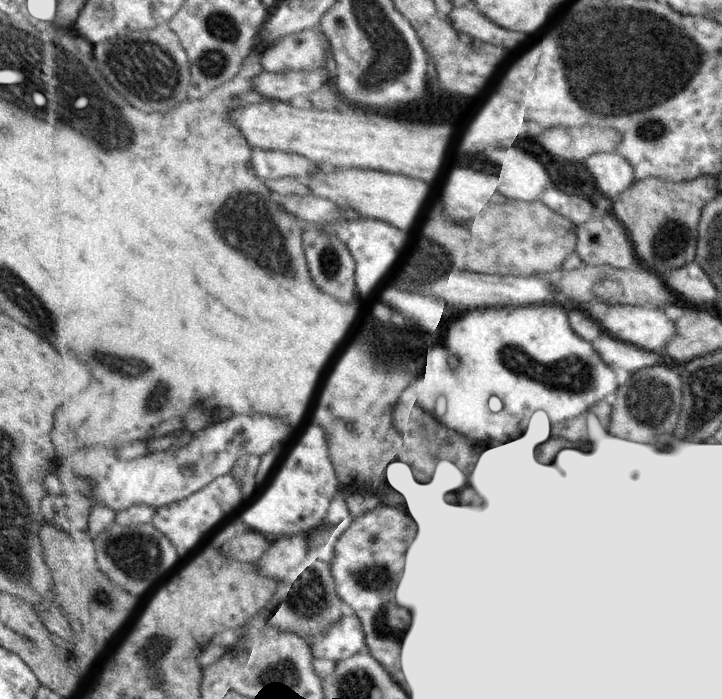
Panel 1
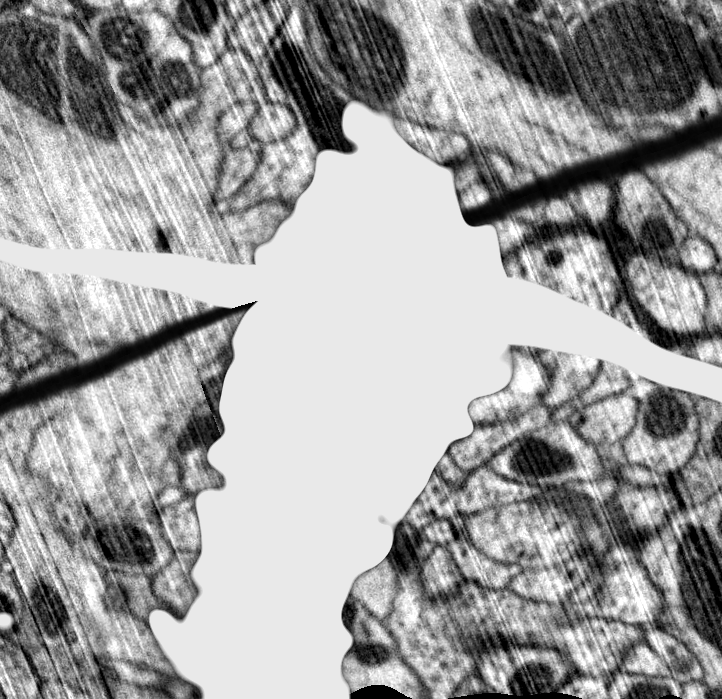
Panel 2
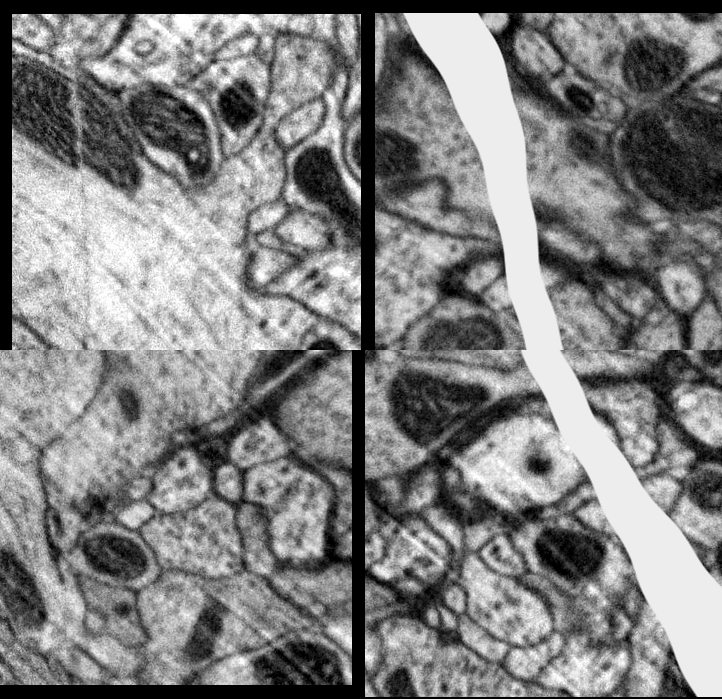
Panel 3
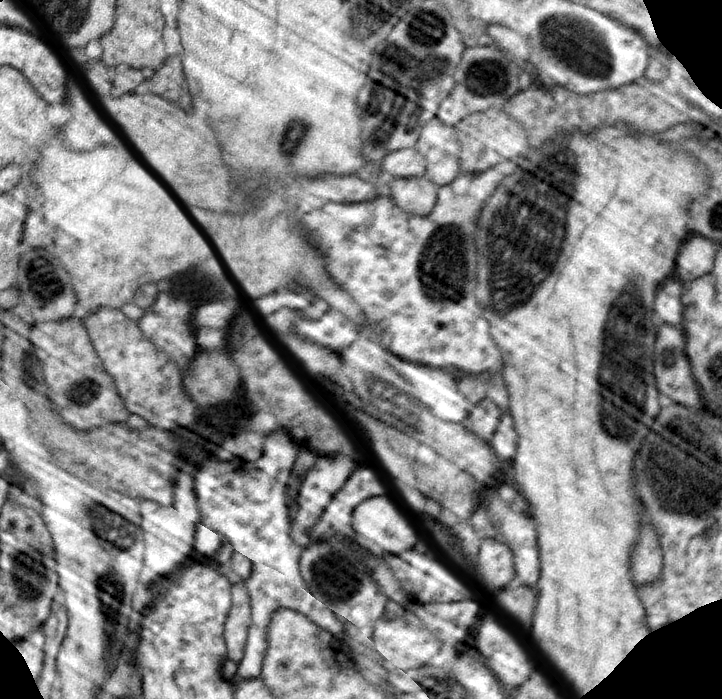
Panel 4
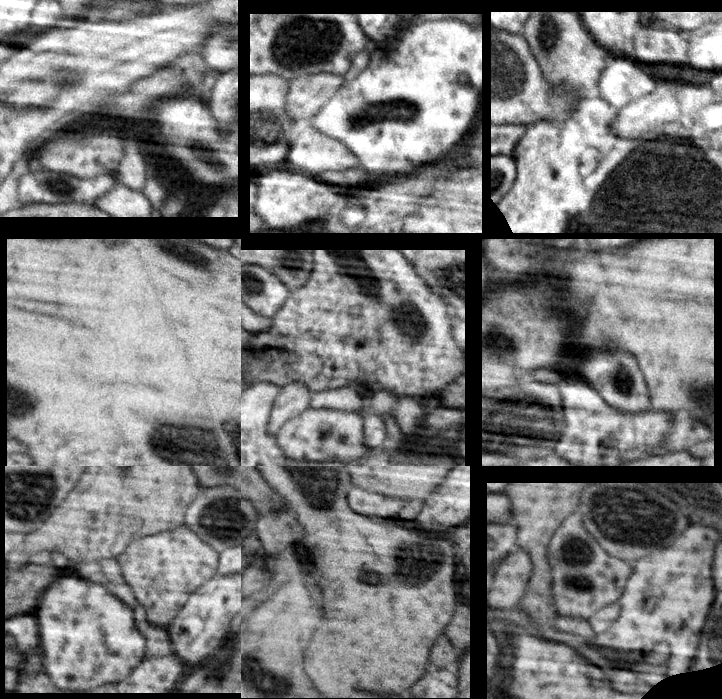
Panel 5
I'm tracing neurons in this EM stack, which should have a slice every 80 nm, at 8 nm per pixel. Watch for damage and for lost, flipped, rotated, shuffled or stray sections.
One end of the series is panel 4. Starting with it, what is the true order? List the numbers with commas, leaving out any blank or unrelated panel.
4, 2, 3, 5, 1

